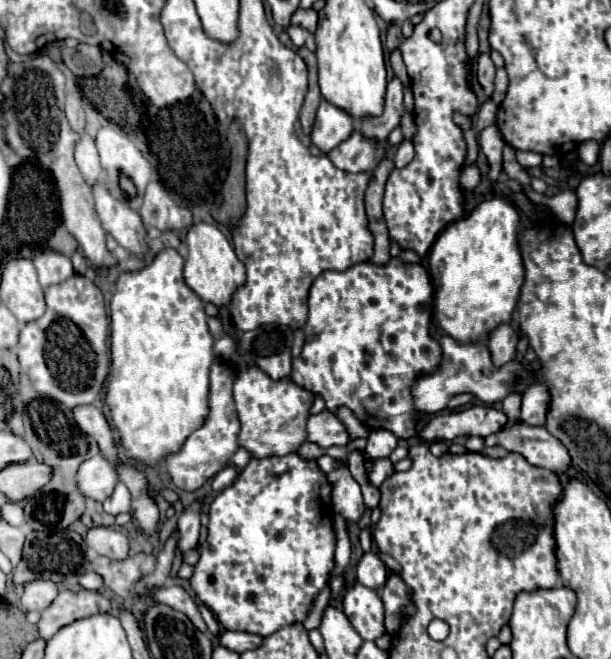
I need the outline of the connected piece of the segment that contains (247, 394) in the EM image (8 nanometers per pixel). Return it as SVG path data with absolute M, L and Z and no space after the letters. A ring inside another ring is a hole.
M251 367L247 371L241 371L235 379L233 385L233 397L235 397L235 405L237 405L237 415L241 421L241 431L239 431L239 445L245 447L253 457L271 457L271 455L289 455L295 453L301 443L307 439L307 417L309 417L309 409L313 405L315 395L299 385L295 385L289 377L287 379L279 379L273 381L271 377L267 377L267 373L263 373L259 367Z

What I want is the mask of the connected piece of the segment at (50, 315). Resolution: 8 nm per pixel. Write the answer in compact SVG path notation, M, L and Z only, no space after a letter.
M73 275L65 283L47 287L45 299L45 315L21 329L17 349L21 371L39 393L67 405L69 409L89 405L101 393L103 381L109 373L109 319L103 295L87 277Z

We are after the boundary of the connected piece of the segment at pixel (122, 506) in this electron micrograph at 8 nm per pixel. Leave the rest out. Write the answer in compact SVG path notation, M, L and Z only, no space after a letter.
M117 483L113 495L103 503L105 511L111 513L111 515L119 515L119 513L129 513L131 511L131 495L129 495L129 489L127 485L123 483Z

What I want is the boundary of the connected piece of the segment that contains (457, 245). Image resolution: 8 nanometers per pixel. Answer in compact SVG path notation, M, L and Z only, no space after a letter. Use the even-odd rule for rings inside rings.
M489 199L475 207L467 219L451 223L445 231L441 231L429 251L429 273L435 287L433 317L447 335L451 335L455 341L461 341L463 345L487 341L489 333L495 327L511 321L513 309L521 293L521 285L525 281L523 259L517 243L517 225L519 215L511 203L507 203L505 199Z

